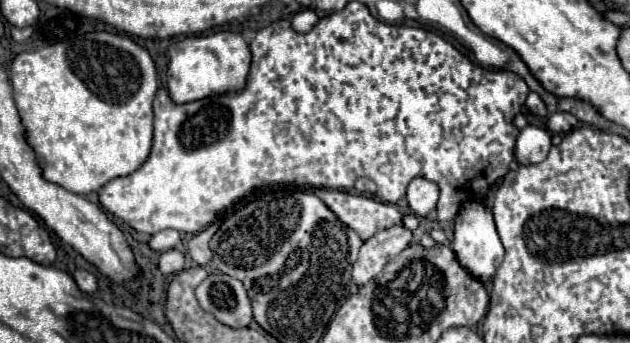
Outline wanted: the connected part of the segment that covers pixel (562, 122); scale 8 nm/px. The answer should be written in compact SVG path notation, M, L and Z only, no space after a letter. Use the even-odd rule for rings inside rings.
M553 113L549 117L549 123L547 123L549 131L551 133L559 133L559 135L571 133L577 125L579 125L579 121L571 113Z

